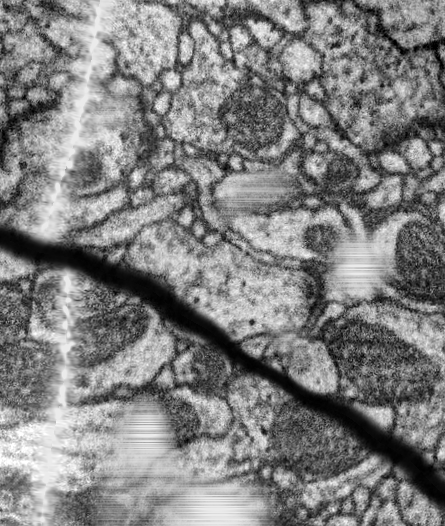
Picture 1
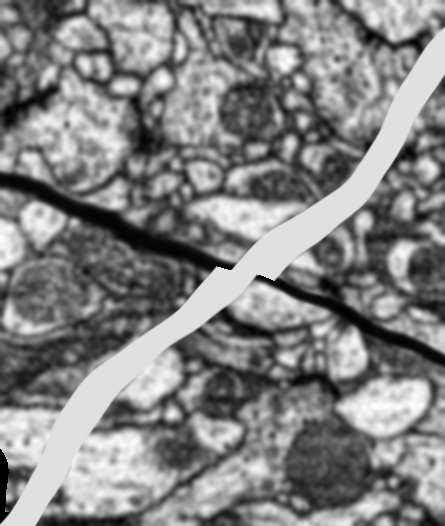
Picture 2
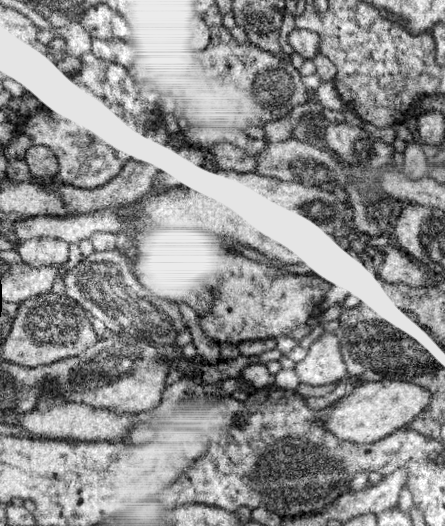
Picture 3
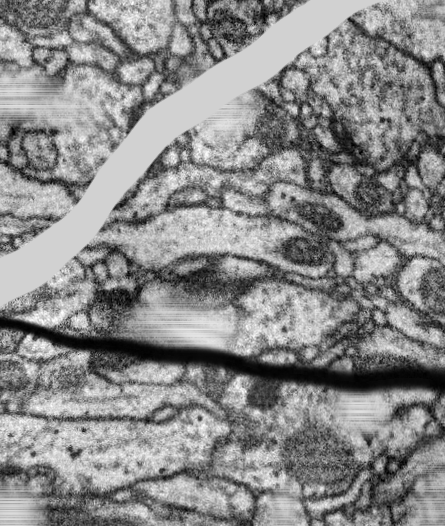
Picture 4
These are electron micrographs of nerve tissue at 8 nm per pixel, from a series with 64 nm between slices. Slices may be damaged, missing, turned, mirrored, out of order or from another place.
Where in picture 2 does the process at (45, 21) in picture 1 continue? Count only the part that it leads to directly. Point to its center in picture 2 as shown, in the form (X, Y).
(78, 33)

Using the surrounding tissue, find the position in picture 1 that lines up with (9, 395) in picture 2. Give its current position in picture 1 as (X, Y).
(28, 405)

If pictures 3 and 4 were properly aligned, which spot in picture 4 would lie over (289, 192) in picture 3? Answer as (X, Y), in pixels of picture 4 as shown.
(288, 233)

